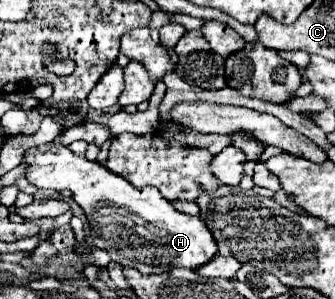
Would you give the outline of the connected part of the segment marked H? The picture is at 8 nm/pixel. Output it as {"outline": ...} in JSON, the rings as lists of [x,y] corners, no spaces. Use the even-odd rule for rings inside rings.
{"outline":[[[42,143],[42,145],[36,145],[36,147],[30,147],[30,149],[26,149],[26,153],[24,153],[24,163],[28,165],[28,169],[26,169],[26,179],[34,185],[34,187],[38,187],[38,189],[70,189],[72,193],[74,193],[74,201],[84,209],[84,213],[86,213],[86,217],[88,217],[88,223],[90,223],[90,237],[92,237],[92,243],[98,247],[98,249],[104,249],[114,261],[118,261],[120,265],[128,265],[128,267],[134,267],[134,269],[138,269],[140,273],[162,273],[162,271],[168,271],[168,269],[174,269],[174,267],[186,267],[186,269],[198,269],[200,265],[206,265],[216,253],[218,253],[218,247],[216,247],[216,241],[214,241],[214,237],[212,237],[212,233],[206,229],[206,223],[200,219],[200,217],[192,217],[192,215],[184,215],[184,213],[180,213],[180,211],[176,211],[174,207],[172,207],[172,203],[170,201],[166,201],[162,195],[160,195],[160,191],[158,189],[154,189],[154,187],[142,187],[142,189],[138,189],[138,187],[134,187],[134,185],[130,185],[124,177],[118,177],[116,173],[110,173],[110,171],[106,171],[104,169],[104,165],[100,165],[100,163],[96,163],[96,161],[88,161],[86,157],[78,157],[78,155],[74,155],[68,147],[62,147],[62,145],[56,145],[56,143]]]}

